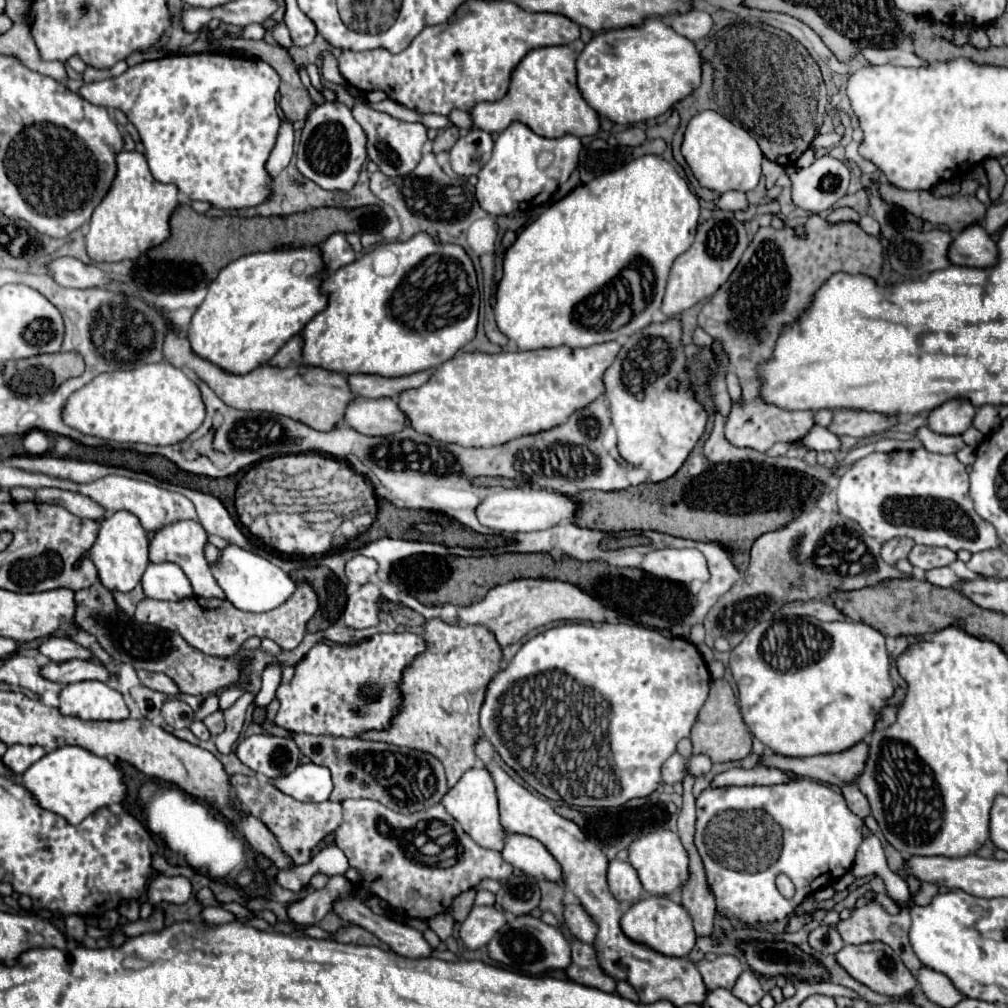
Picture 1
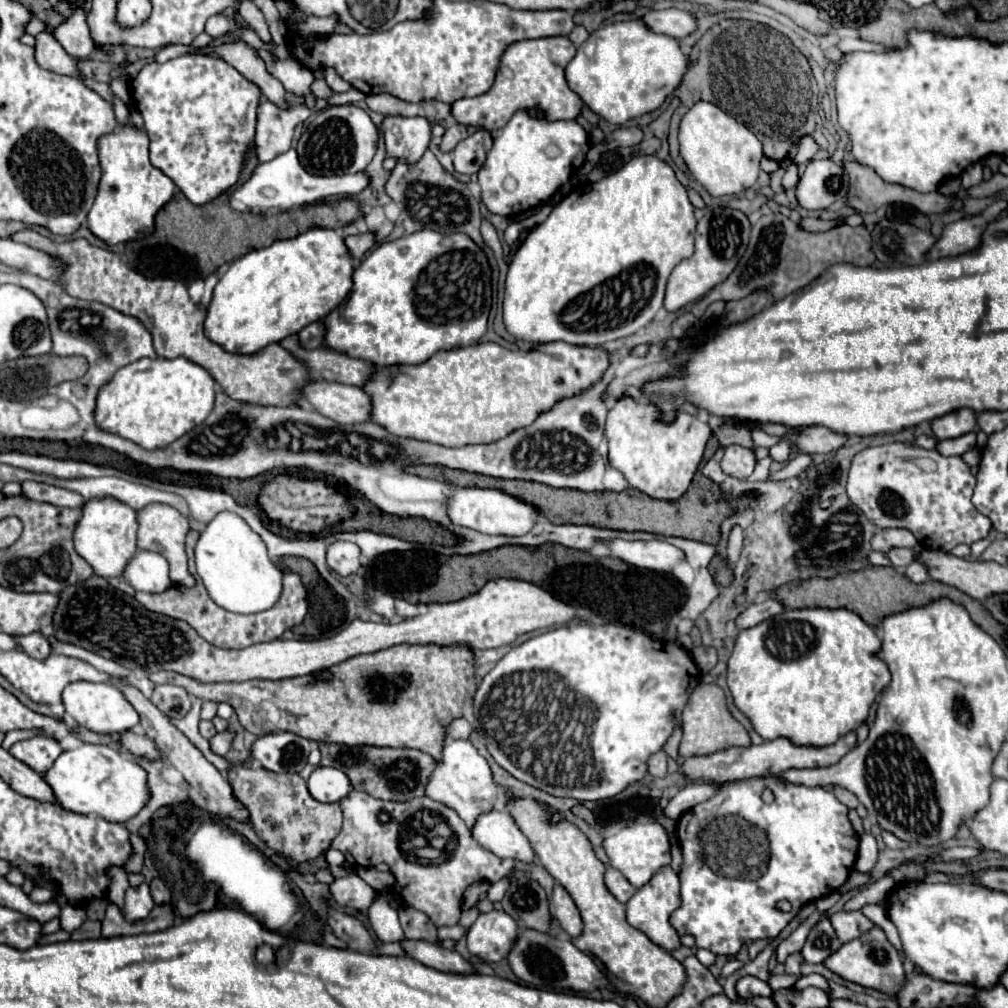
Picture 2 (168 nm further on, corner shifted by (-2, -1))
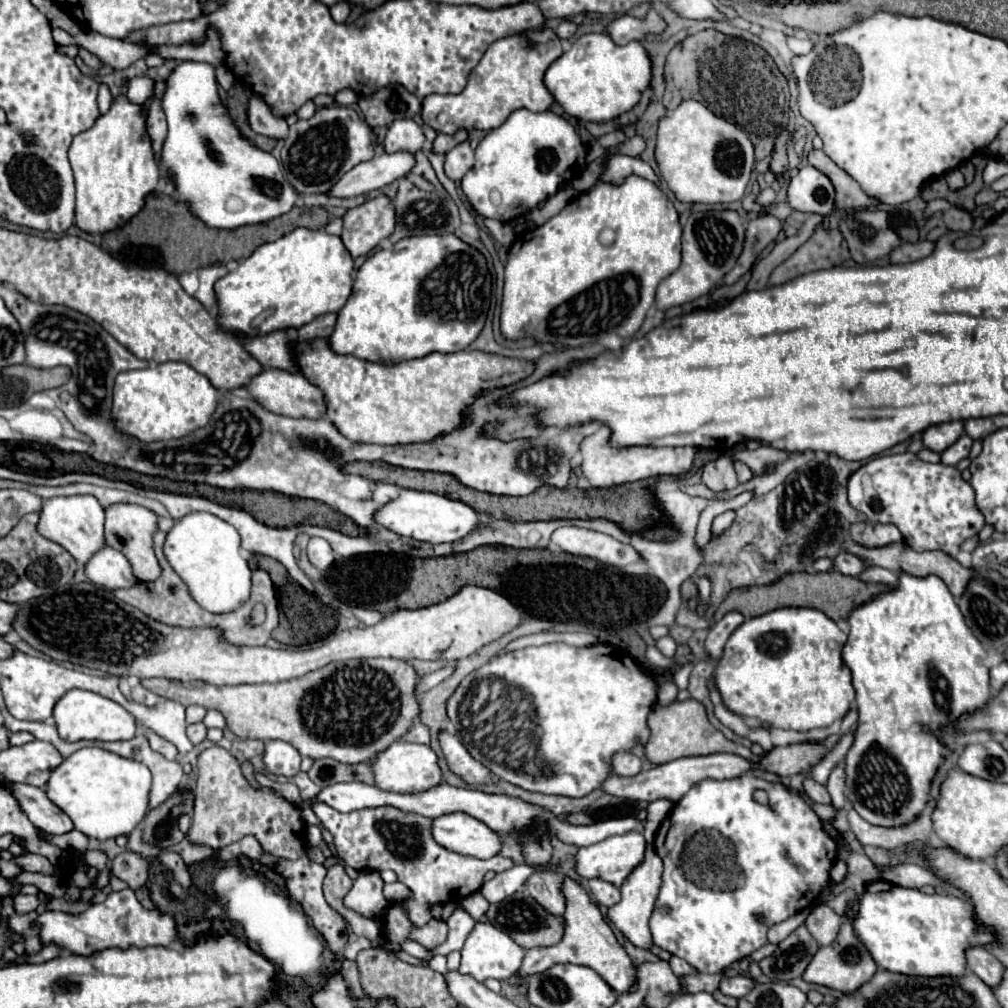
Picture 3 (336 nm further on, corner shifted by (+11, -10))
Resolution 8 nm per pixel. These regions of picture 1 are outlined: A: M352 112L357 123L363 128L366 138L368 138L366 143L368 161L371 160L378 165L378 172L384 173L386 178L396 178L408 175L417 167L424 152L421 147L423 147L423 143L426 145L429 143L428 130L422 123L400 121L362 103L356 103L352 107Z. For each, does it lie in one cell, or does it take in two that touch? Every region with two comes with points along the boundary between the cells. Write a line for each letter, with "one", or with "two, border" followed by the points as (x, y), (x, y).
A: one

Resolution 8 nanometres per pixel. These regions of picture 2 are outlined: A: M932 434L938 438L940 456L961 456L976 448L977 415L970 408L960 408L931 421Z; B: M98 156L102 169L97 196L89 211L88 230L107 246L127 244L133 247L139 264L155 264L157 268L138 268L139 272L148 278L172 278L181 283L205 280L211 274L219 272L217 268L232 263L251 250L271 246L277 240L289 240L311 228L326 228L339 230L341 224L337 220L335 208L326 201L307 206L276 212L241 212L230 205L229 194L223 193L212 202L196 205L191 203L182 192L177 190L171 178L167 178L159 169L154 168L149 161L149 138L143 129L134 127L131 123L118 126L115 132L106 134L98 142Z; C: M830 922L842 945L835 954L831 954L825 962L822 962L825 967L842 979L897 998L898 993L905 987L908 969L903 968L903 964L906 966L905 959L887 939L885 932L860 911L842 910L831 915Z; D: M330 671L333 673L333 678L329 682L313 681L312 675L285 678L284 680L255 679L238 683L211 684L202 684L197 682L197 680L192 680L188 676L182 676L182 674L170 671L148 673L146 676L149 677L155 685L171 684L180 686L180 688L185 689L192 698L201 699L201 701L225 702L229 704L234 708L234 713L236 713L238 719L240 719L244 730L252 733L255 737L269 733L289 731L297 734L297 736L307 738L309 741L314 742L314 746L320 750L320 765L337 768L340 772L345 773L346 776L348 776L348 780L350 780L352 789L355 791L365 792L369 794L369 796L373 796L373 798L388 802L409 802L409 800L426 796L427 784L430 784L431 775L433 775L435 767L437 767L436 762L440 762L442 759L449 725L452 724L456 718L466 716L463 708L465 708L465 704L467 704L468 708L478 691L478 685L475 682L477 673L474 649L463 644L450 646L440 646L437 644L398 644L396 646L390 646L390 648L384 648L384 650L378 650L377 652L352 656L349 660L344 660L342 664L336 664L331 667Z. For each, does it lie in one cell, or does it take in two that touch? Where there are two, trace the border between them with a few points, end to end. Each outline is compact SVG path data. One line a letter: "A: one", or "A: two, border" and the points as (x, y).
A: two, border (974, 431), (963, 433), (957, 437), (938, 440)
B: two, border (177, 190), (154, 217), (154, 230), (149, 234), (144, 234), (131, 240), (127, 244)
C: two, border (875, 926), (856, 939), (842, 943)
D: two, border (314, 743), (317, 740), (325, 740), (350, 745), (411, 747), (428, 753), (436, 761)

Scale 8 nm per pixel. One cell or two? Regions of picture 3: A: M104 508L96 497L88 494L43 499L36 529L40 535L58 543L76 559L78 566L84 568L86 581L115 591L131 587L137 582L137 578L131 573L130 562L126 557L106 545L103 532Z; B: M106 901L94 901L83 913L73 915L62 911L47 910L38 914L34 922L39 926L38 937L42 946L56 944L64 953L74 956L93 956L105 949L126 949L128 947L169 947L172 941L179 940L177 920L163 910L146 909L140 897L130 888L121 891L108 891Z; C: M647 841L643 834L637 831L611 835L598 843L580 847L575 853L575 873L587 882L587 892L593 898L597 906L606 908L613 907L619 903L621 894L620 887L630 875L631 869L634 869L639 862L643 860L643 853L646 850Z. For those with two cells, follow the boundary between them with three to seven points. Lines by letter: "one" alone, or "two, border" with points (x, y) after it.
A: two, border (105, 545), (93, 555), (83, 566)
B: one
C: two, border (586, 881), (589, 878), (599, 877), (619, 887)

